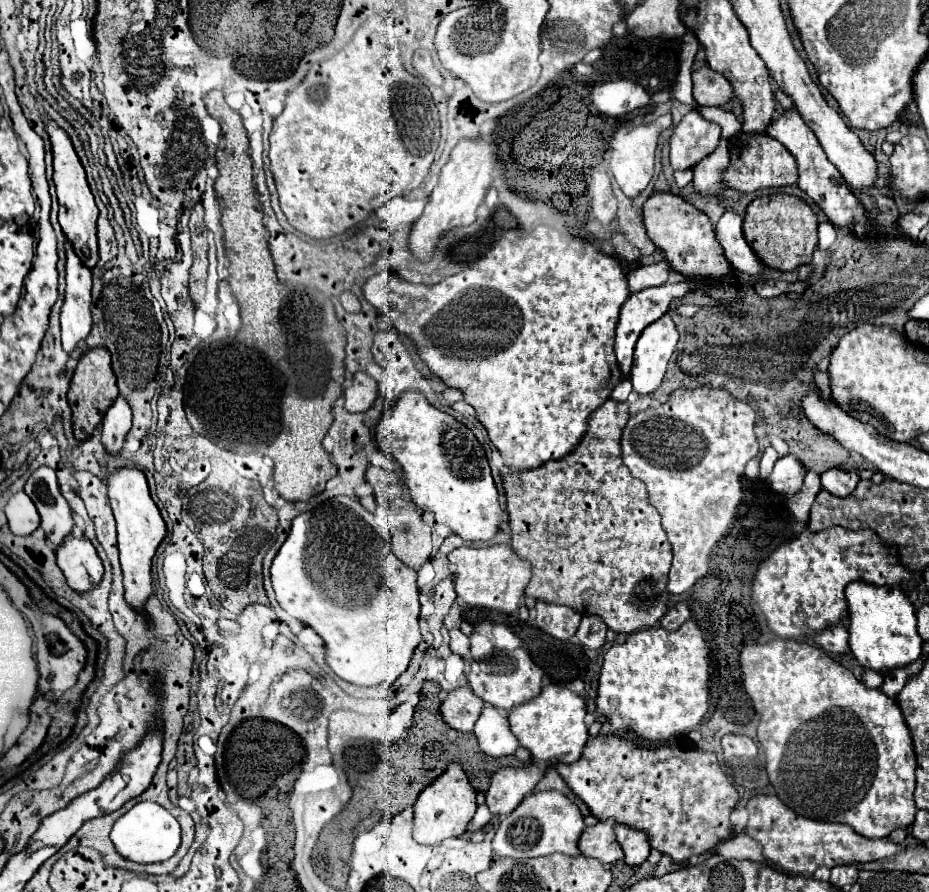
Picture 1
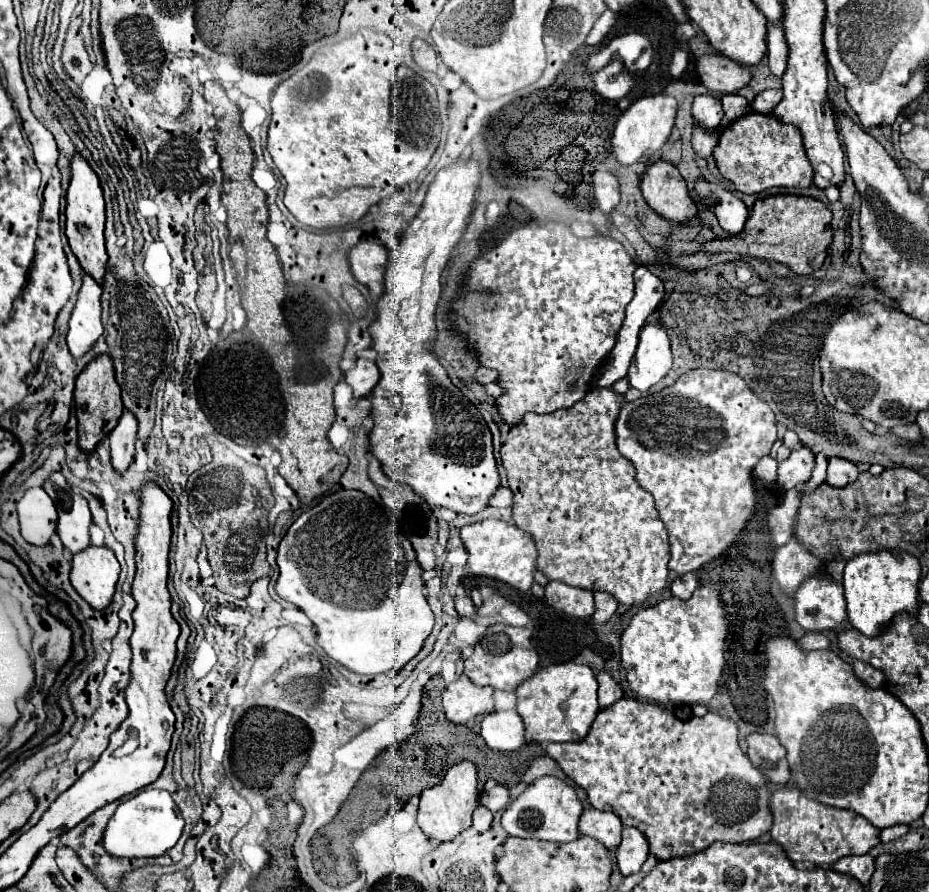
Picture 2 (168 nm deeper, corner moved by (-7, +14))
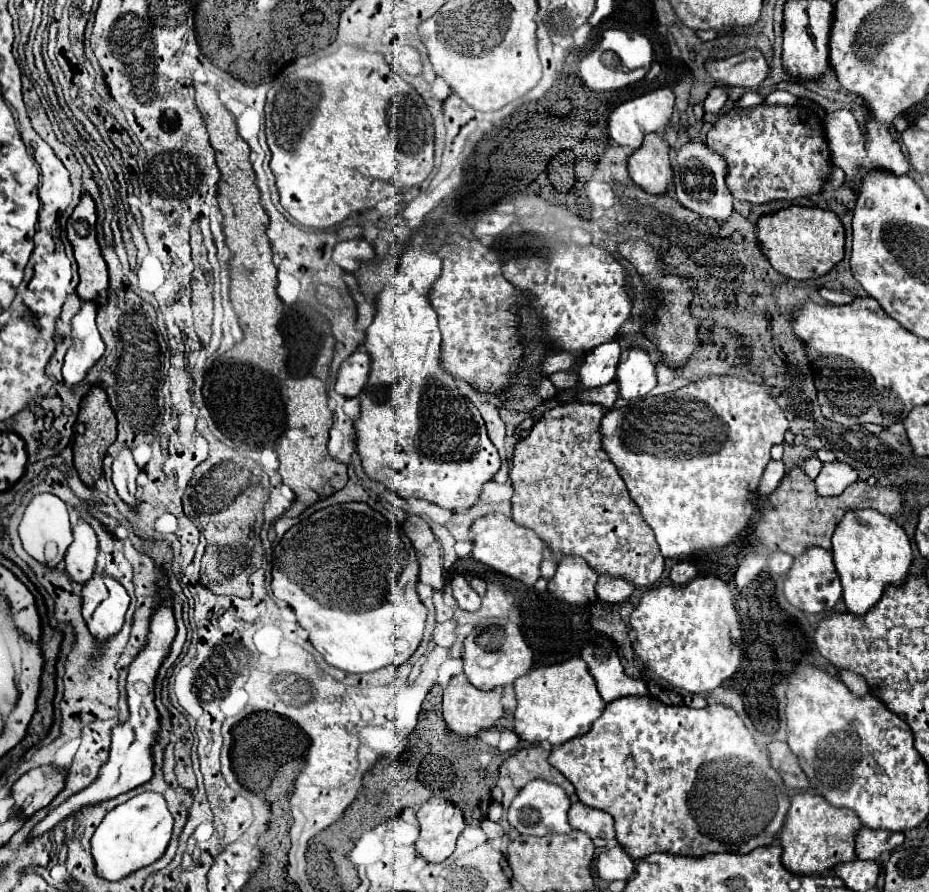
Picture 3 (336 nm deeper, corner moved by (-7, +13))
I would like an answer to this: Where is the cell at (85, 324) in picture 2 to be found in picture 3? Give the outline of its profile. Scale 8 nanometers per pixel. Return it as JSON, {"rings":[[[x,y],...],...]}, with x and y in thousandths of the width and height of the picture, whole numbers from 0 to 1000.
{"rings":[[[91,337],[85,351],[76,360],[79,385],[70,398],[70,409],[68,409],[70,432],[85,429],[96,416],[96,411],[100,411],[102,405],[113,393],[113,385],[102,364],[102,355],[104,355],[104,340]]]}

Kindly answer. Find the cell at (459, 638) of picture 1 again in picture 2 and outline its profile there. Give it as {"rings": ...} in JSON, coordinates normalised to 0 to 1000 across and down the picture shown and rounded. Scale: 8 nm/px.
{"rings":[[[490,668],[490,684],[496,691],[511,691],[511,677],[507,673],[507,668]]]}

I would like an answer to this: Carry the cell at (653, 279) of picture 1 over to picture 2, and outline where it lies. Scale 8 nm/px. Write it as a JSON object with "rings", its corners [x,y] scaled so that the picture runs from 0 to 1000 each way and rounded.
{"rings":[[[828,220],[815,224],[806,247],[802,249],[795,269],[765,269],[757,274],[761,283],[791,283],[795,287],[813,287],[819,291],[832,291],[845,296],[856,307],[873,307],[882,303],[890,289],[890,280],[897,271],[895,235],[877,224],[864,220]]]}

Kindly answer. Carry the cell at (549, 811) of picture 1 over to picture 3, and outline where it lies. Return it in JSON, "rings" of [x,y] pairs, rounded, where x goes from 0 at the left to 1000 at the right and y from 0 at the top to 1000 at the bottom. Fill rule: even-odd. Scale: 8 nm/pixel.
{"rings":[[[572,876],[567,882],[563,882],[557,893],[552,896],[548,909],[546,909],[546,920],[550,927],[554,927],[561,936],[574,936],[574,938],[587,938],[595,934],[612,934],[615,925],[610,920],[610,909],[615,905],[615,898],[606,882],[593,878],[593,876]],[[578,911],[578,918],[576,918]]]}

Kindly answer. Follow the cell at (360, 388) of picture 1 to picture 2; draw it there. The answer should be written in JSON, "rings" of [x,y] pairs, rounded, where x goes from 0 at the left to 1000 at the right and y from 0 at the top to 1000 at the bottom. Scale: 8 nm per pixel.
{"rings":[[[384,401],[382,413],[371,417],[369,422],[371,422],[371,428],[380,435],[382,446],[397,444],[410,424],[406,408],[402,404],[393,404],[393,401]]]}

